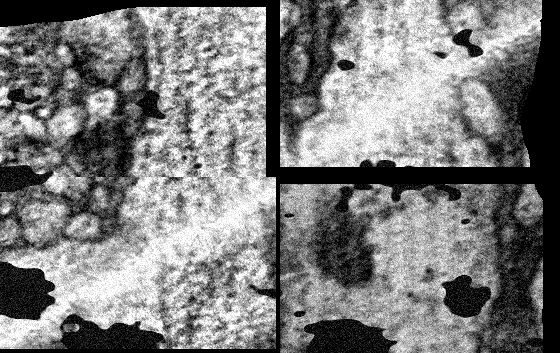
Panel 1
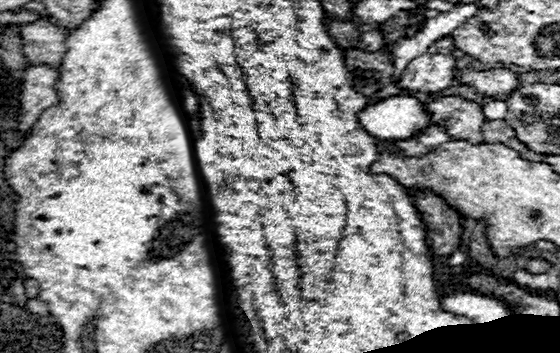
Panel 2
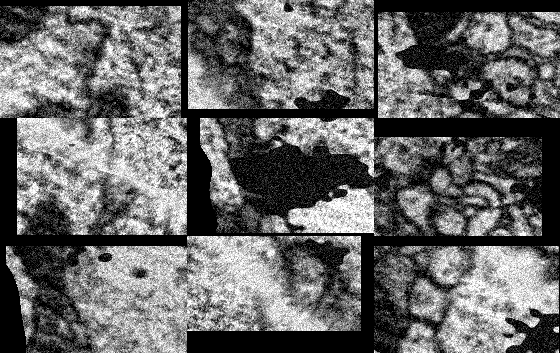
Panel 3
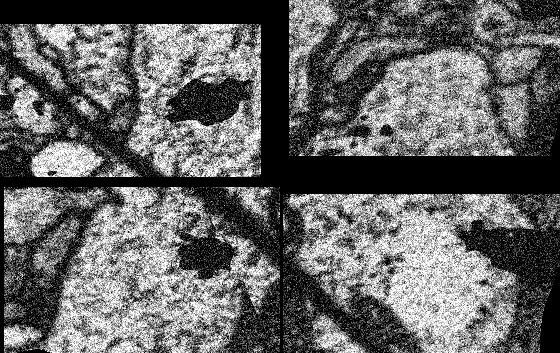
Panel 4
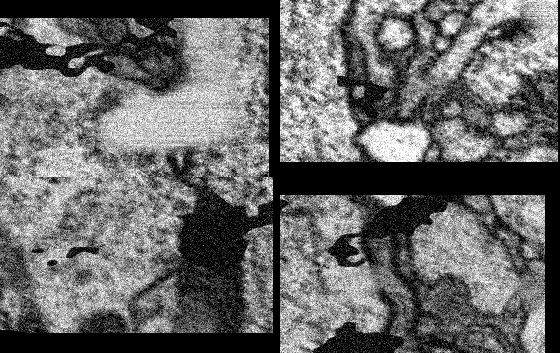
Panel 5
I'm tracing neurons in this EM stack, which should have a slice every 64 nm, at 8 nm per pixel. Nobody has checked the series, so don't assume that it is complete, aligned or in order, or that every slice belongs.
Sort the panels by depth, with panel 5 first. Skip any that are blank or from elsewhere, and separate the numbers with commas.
5, 4, 2, 3, 1

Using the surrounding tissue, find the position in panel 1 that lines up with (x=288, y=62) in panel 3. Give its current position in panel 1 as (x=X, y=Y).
(x=244, y=103)

